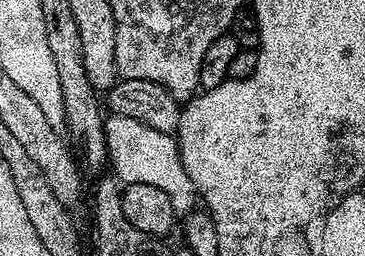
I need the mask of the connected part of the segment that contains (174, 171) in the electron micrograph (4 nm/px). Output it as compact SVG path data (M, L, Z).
M109 114L105 116L105 151L111 168L113 164L112 171L122 185L159 186L159 190L171 198L171 206L178 217L184 218L194 211L196 204L193 203L199 200L197 187L183 166L176 139L168 131L145 124L134 116Z

